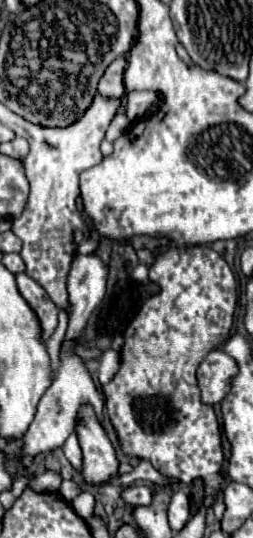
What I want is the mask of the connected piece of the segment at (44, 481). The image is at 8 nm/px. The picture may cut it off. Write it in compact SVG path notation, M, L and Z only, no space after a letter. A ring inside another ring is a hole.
M46 471L40 476L34 477L28 487L35 492L46 492L59 490L62 483L62 478L54 471Z

